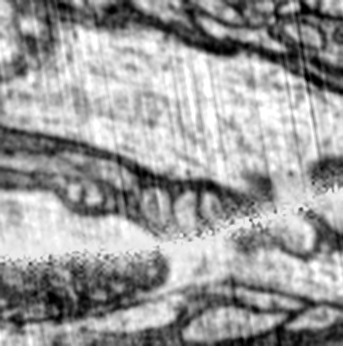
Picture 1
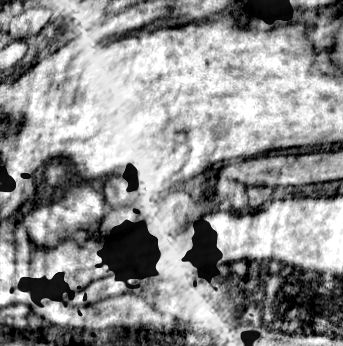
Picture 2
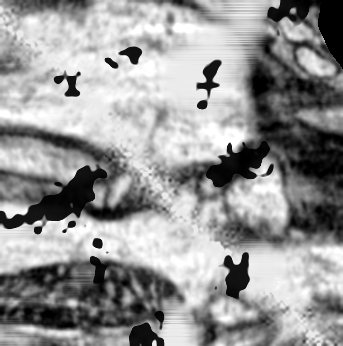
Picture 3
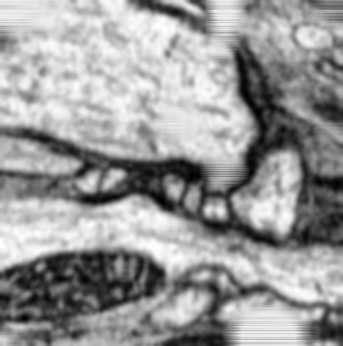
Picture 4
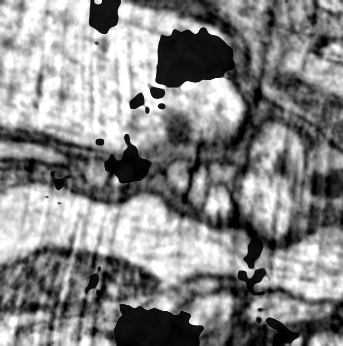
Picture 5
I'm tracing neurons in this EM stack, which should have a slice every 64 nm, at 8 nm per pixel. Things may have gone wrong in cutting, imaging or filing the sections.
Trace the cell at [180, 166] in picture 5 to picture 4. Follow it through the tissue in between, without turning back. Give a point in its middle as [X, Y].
[174, 184]

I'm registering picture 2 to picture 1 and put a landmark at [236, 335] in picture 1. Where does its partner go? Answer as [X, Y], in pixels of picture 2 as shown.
[115, 328]

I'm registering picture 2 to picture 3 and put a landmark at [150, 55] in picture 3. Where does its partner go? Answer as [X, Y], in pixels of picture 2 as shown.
[187, 76]

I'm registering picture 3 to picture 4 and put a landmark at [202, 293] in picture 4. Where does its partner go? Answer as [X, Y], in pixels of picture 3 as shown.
[213, 321]

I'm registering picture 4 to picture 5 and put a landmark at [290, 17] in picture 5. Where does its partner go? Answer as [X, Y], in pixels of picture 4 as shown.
[275, 12]

